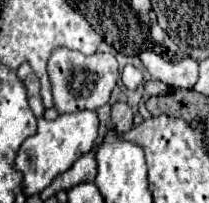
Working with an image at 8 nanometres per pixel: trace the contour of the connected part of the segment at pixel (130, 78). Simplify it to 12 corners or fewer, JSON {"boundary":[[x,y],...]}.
{"boundary":[[133,65],[125,66],[124,85],[136,90],[144,83],[142,72]]}

